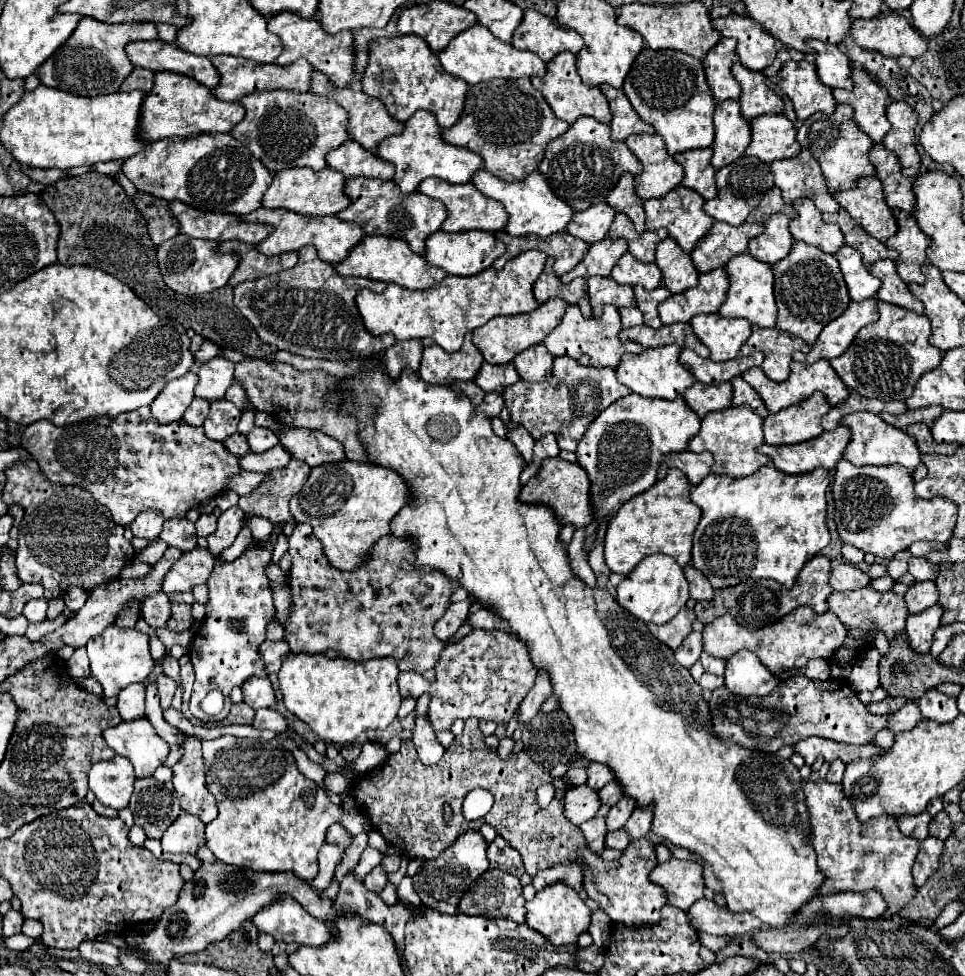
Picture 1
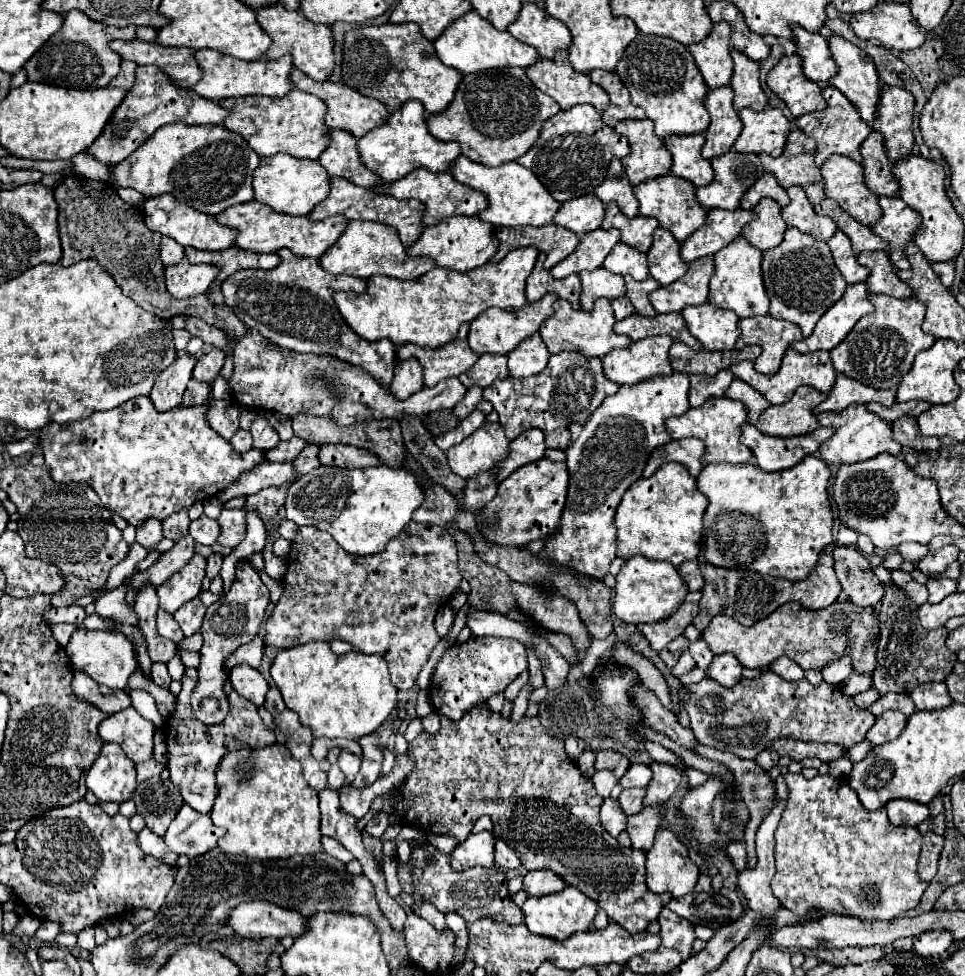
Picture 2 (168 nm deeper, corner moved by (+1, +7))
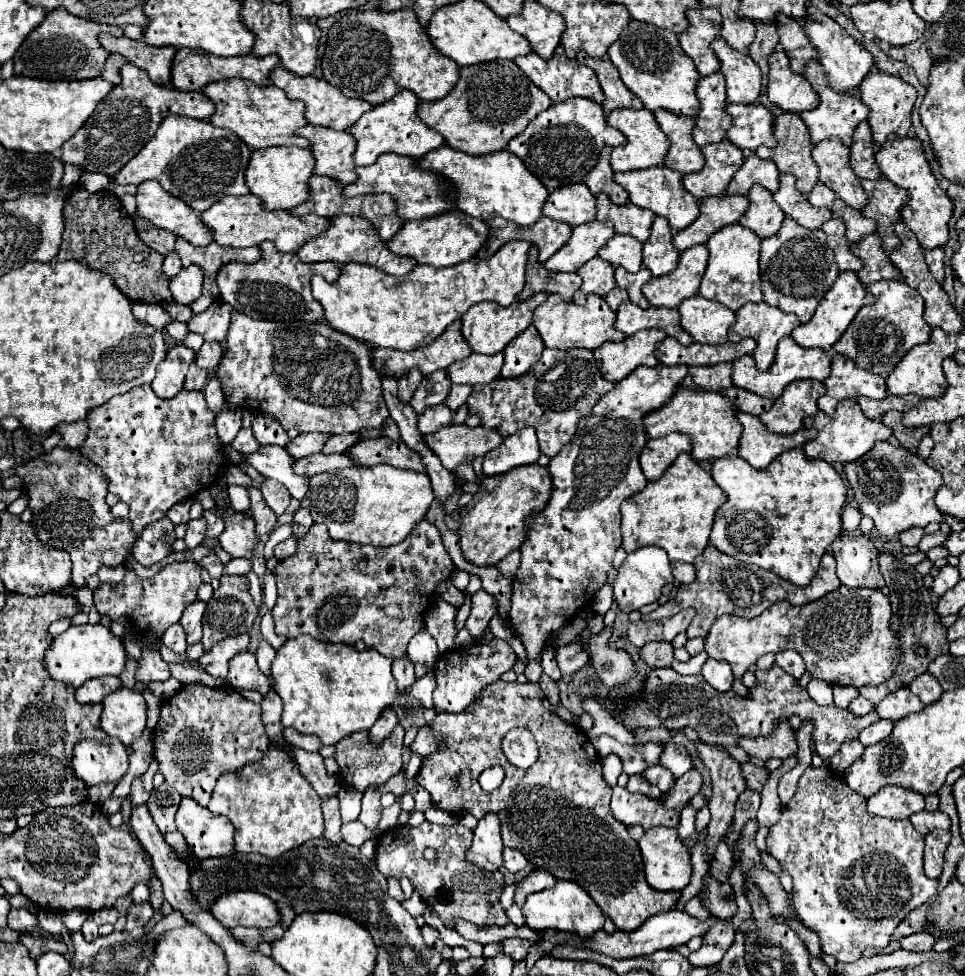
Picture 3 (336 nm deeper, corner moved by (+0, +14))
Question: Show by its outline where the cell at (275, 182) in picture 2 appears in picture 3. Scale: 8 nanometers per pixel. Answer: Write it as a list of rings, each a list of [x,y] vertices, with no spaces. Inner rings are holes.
[[[267,148],[255,150],[251,154],[249,166],[245,170],[245,182],[251,188],[251,194],[259,196],[269,210],[291,210],[307,200],[311,192],[307,192],[307,180],[313,174],[315,158],[307,148]]]

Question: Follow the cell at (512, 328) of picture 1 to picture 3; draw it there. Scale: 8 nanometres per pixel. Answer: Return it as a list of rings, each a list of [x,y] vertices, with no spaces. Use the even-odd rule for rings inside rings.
[[[537,292],[535,296],[531,296],[529,300],[523,300],[523,302],[517,302],[513,306],[499,306],[495,302],[479,302],[475,306],[471,306],[465,316],[463,316],[463,336],[465,340],[469,342],[471,350],[473,352],[479,352],[479,354],[497,354],[497,352],[503,352],[505,346],[515,338],[519,336],[531,322],[533,322],[533,310],[543,304],[547,300],[547,294],[543,292]]]

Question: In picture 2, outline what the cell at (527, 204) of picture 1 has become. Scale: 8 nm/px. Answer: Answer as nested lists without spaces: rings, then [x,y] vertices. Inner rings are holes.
[[[460,155],[450,165],[450,173],[456,181],[460,181],[476,191],[482,191],[486,195],[488,207],[484,211],[480,211],[478,217],[496,227],[498,225],[500,227],[522,227],[522,225],[542,227],[552,221],[554,213],[560,207],[560,203],[542,187],[542,183],[538,183],[538,177],[530,169],[518,165],[516,161],[502,163],[500,167],[484,167],[480,163],[466,159],[464,155]]]

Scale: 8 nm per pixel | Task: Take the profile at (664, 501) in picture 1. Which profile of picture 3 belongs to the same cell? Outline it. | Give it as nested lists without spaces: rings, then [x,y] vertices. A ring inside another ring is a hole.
[[[679,454],[677,460],[655,482],[647,482],[643,492],[627,498],[621,504],[621,532],[625,552],[635,552],[641,546],[655,544],[675,562],[693,562],[709,544],[715,510],[725,502],[725,492],[713,482],[689,454]]]

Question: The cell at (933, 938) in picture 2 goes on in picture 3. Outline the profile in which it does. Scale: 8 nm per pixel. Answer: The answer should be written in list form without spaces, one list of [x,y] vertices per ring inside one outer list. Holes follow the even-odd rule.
[[[915,932],[911,936],[905,936],[901,938],[901,948],[903,950],[909,950],[909,952],[931,952],[933,950],[933,944],[937,942],[939,938],[935,934],[929,934],[929,932]]]

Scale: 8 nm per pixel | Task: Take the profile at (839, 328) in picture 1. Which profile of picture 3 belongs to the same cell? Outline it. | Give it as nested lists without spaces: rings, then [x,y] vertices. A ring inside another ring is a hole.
[[[841,272],[839,278],[835,280],[833,288],[827,292],[827,296],[823,296],[815,316],[807,322],[801,324],[793,330],[793,340],[803,346],[803,348],[821,348],[821,350],[829,350],[839,338],[841,334],[847,330],[847,326],[851,324],[851,320],[855,318],[855,314],[861,310],[861,306],[865,304],[873,304],[875,298],[871,296],[871,292],[861,284],[861,280],[857,278],[857,272]]]

